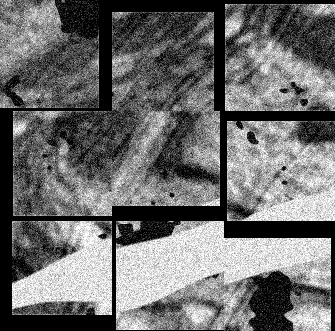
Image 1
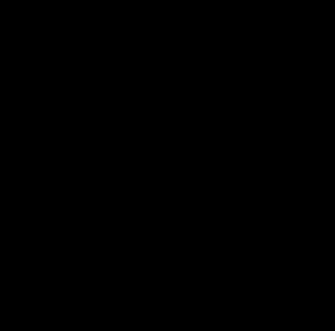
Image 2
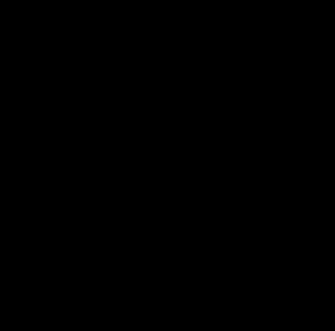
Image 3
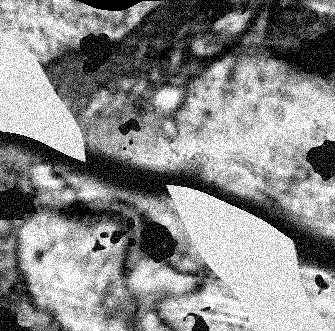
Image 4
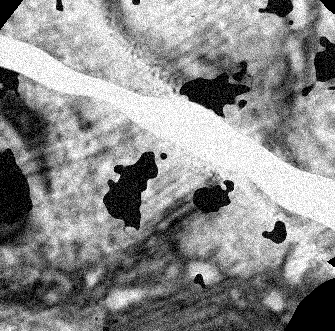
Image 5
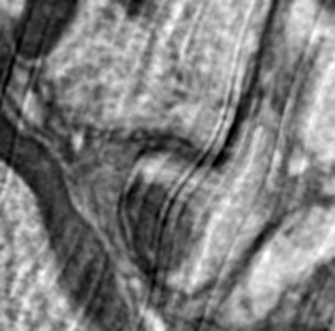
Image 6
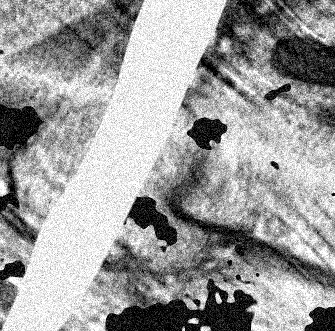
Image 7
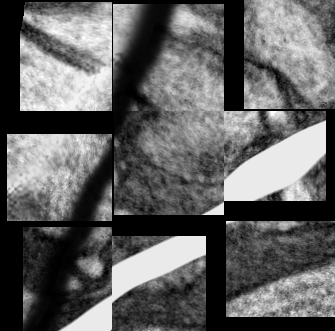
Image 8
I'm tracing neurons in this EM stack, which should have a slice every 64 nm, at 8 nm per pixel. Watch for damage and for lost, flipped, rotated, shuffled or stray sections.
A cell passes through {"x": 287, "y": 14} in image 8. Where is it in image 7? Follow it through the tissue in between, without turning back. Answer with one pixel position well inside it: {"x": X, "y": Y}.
{"x": 90, "y": 299}

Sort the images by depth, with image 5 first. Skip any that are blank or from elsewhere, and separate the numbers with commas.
5, 7, 8, 4, 6, 1

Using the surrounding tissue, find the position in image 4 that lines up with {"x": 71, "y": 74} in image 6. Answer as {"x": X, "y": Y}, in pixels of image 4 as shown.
{"x": 243, "y": 82}

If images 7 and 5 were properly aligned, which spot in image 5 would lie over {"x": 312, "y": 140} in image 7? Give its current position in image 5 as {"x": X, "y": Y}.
{"x": 60, "y": 116}

